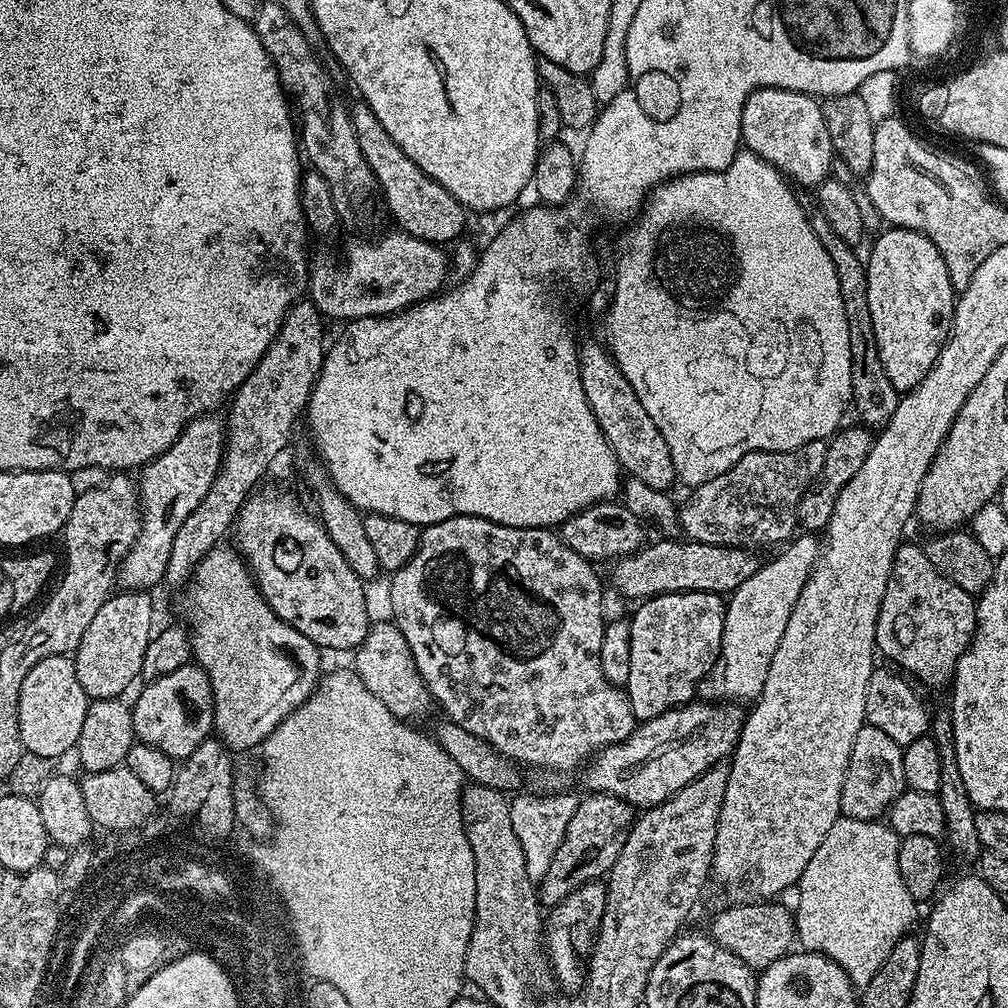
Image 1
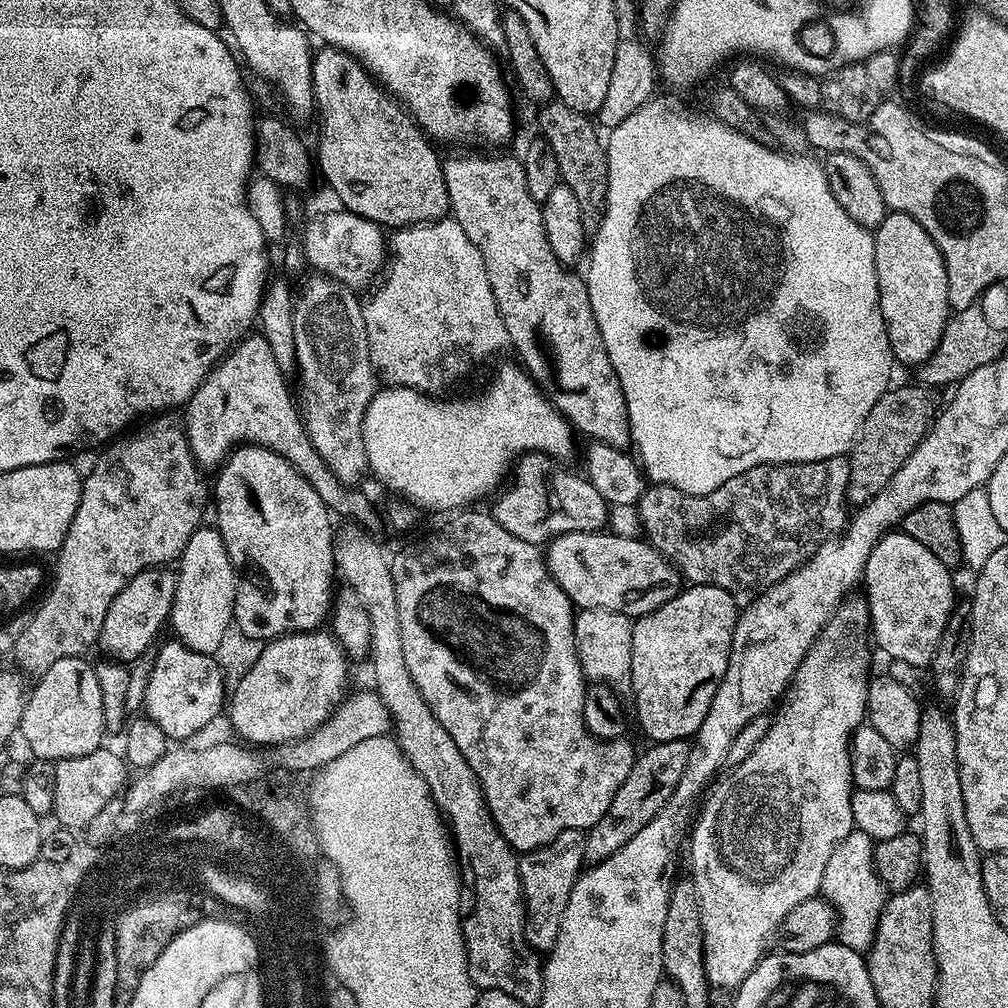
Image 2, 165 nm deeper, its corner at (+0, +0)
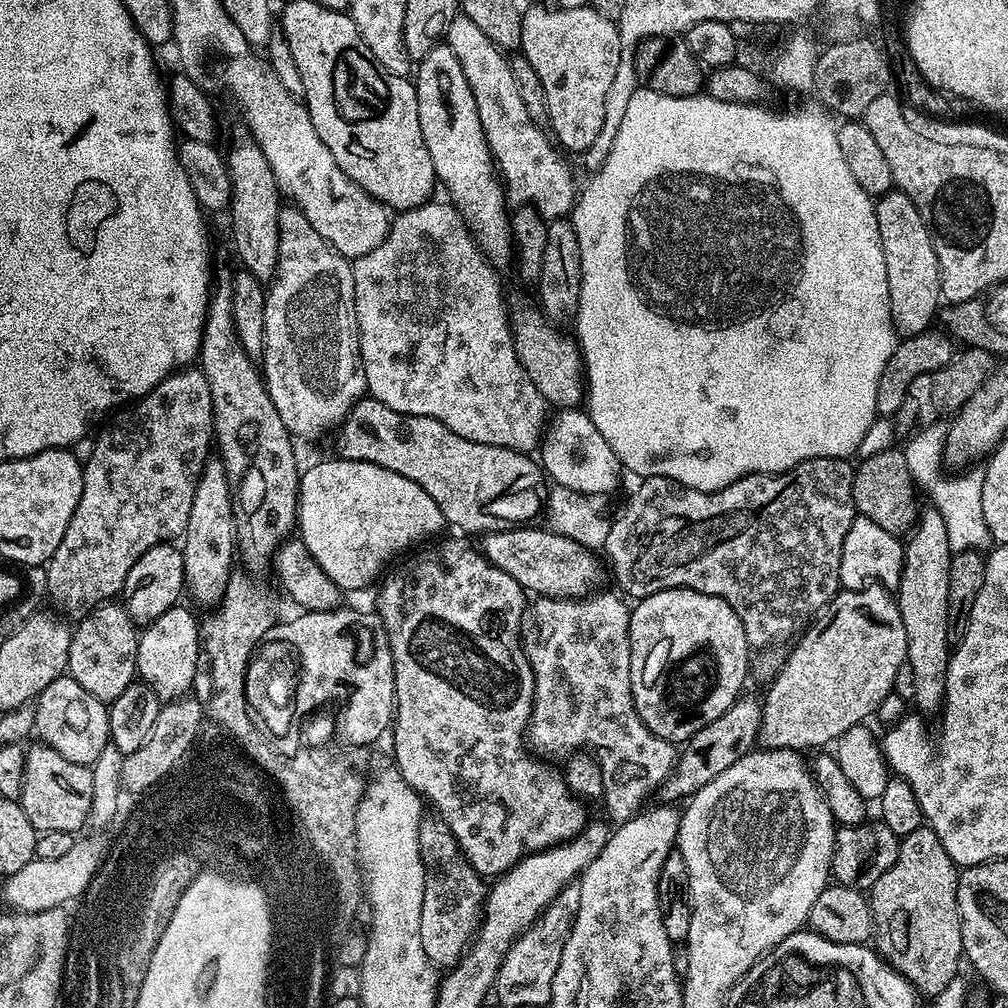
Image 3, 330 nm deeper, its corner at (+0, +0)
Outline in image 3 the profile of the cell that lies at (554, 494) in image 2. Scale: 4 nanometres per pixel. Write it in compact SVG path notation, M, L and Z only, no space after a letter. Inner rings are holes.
M362 398L353 406L338 435L336 452L340 458L376 463L416 482L434 498L452 528L479 534L510 531L541 515L542 468L531 455L470 442L434 418L407 416L371 398Z

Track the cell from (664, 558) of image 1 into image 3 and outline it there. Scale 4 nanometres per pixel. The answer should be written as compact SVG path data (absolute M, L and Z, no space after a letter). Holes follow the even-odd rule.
M521 526L510 531L487 533L483 537L484 544L482 543L484 556L492 564L498 566L500 570L505 570L506 574L510 574L516 582L525 588L525 591L534 592L534 595L539 597L583 598L595 593L603 585L600 583L603 582L604 576L606 580L606 564L593 549L584 548L578 542L574 542L573 539L558 535L556 532L549 532L546 528L532 527L536 526Z

